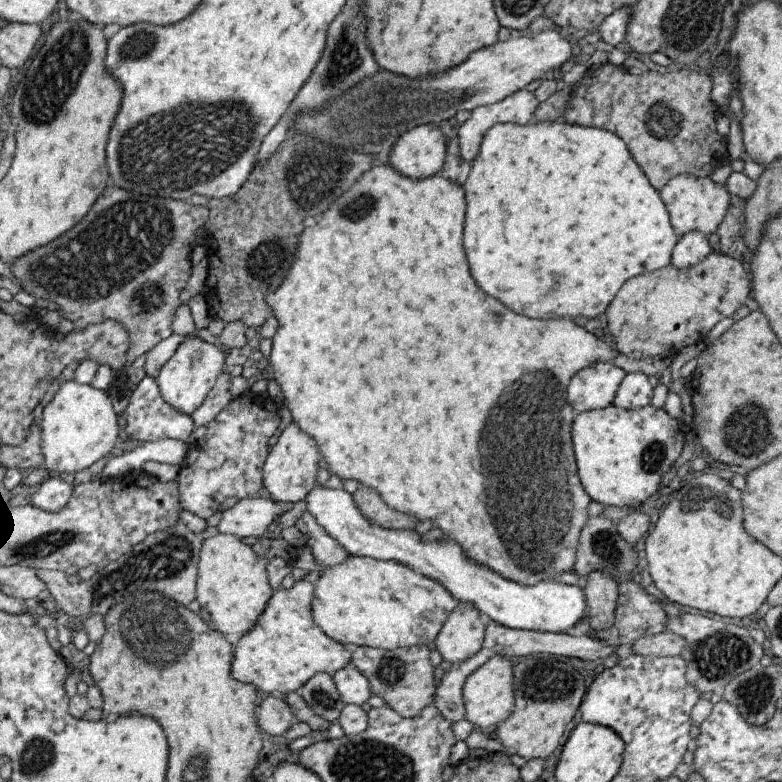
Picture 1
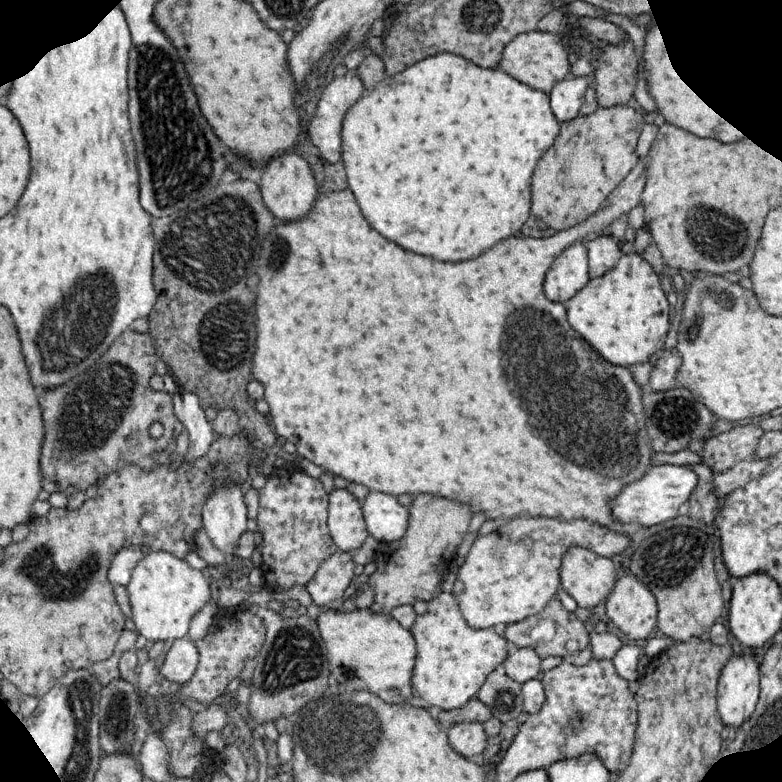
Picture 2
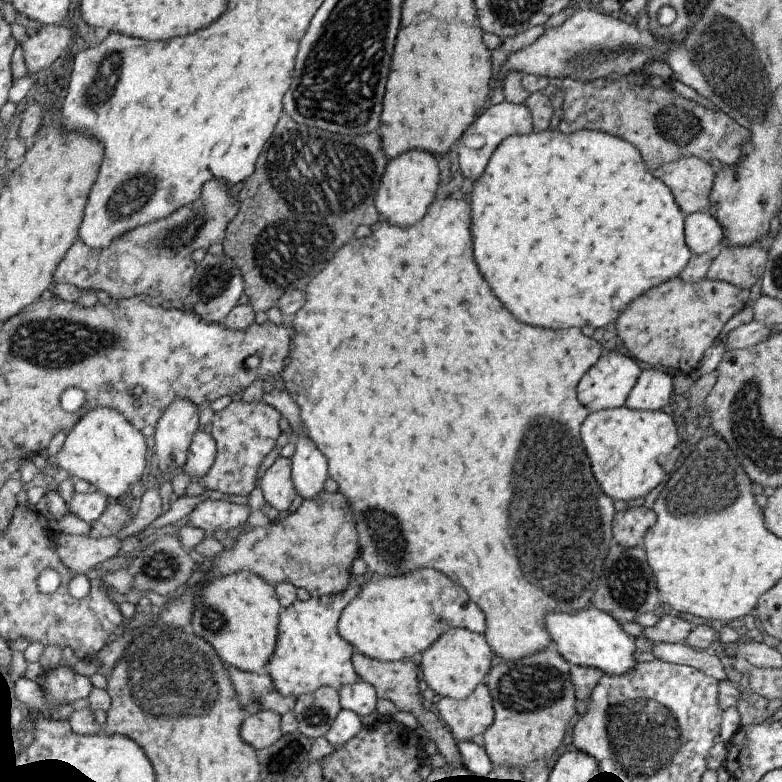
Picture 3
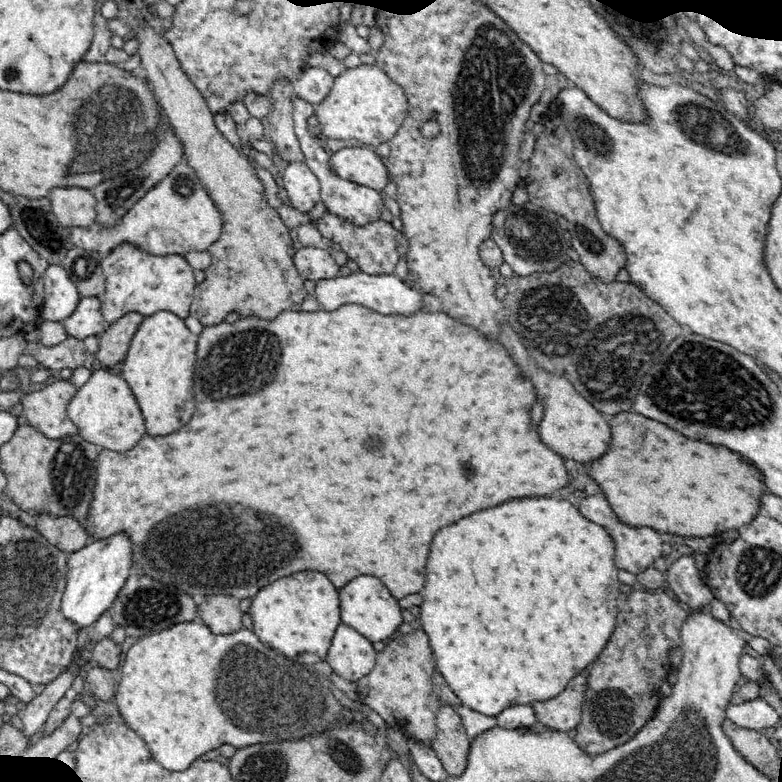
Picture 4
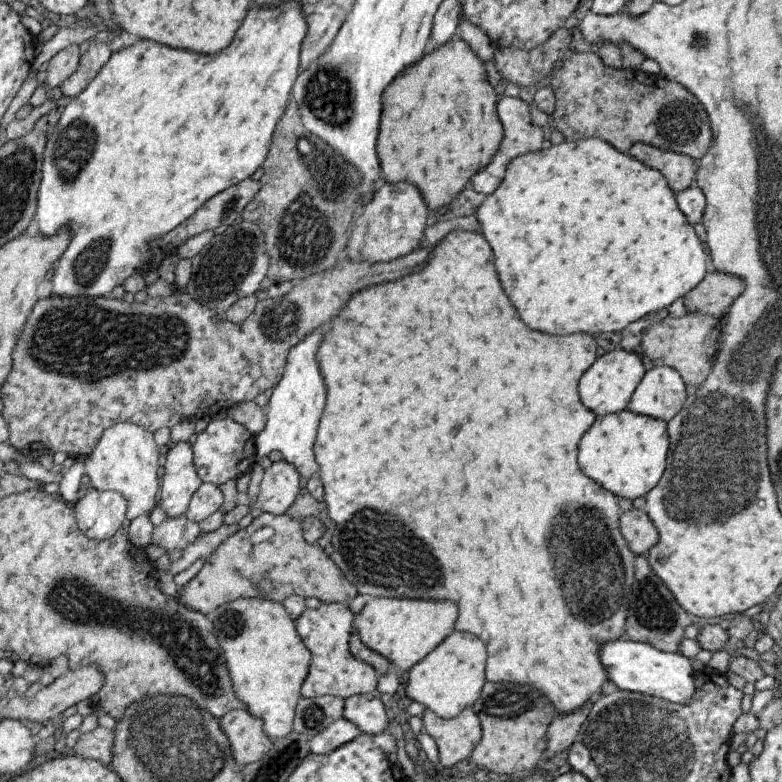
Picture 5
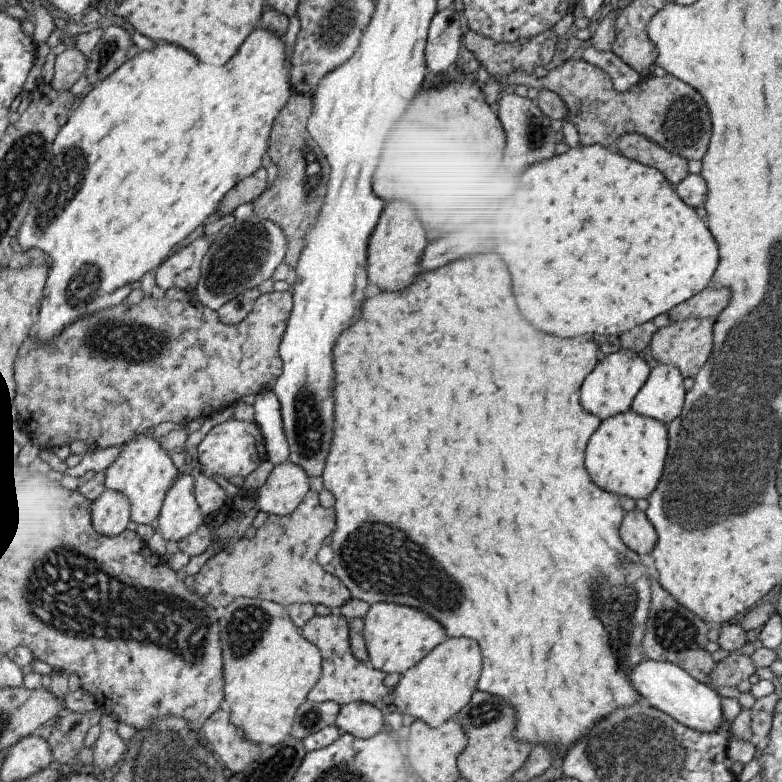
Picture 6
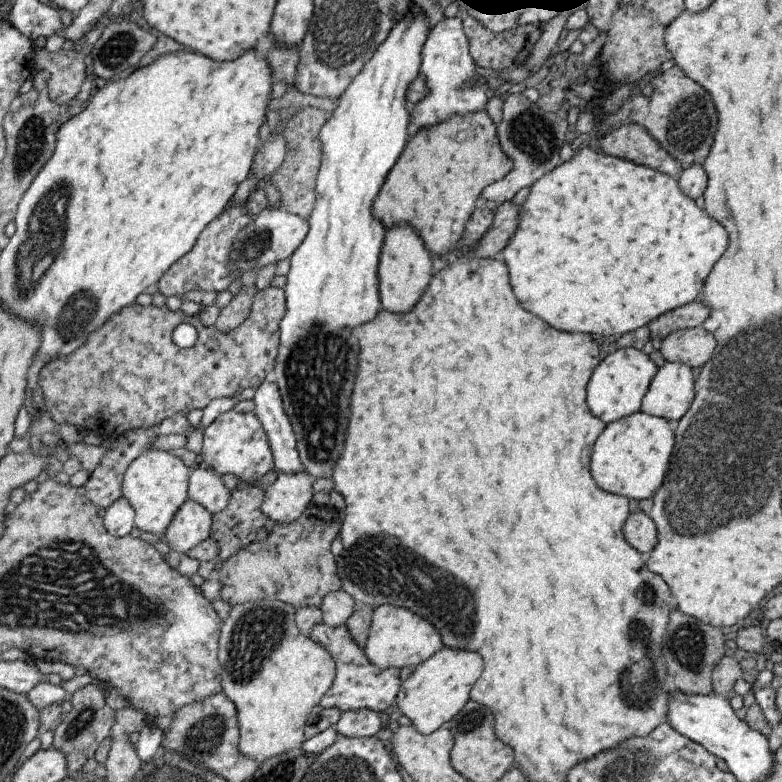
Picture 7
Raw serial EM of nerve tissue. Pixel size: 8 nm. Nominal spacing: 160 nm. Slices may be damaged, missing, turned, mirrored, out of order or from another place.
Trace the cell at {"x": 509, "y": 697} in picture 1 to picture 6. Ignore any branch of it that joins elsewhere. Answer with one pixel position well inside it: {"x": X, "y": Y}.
{"x": 433, "y": 752}

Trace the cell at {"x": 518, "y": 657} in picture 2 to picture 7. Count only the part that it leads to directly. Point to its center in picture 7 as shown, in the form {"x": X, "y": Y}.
{"x": 360, "y": 723}

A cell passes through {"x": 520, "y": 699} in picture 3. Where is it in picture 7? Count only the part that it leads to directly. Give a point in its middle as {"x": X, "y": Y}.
{"x": 477, "y": 756}

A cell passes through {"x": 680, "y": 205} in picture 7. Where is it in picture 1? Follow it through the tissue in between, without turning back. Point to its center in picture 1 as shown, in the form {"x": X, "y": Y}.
{"x": 558, "y": 216}

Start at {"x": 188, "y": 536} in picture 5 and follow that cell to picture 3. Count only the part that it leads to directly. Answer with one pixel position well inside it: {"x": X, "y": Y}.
{"x": 78, "y": 555}

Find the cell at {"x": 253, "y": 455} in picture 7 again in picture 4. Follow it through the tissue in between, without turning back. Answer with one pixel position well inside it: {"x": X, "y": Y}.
{"x": 355, "y": 202}

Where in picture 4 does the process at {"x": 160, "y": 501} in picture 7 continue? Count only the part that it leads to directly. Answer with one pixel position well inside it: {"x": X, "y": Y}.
{"x": 364, "y": 103}

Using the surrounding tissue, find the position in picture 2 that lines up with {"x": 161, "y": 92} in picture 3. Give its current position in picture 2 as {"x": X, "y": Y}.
{"x": 35, "y": 265}

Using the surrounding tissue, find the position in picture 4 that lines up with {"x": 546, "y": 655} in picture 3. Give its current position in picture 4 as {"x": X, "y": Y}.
{"x": 107, "y": 505}

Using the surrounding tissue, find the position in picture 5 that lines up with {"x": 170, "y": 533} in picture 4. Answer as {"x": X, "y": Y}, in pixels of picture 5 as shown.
{"x": 564, "y": 588}

